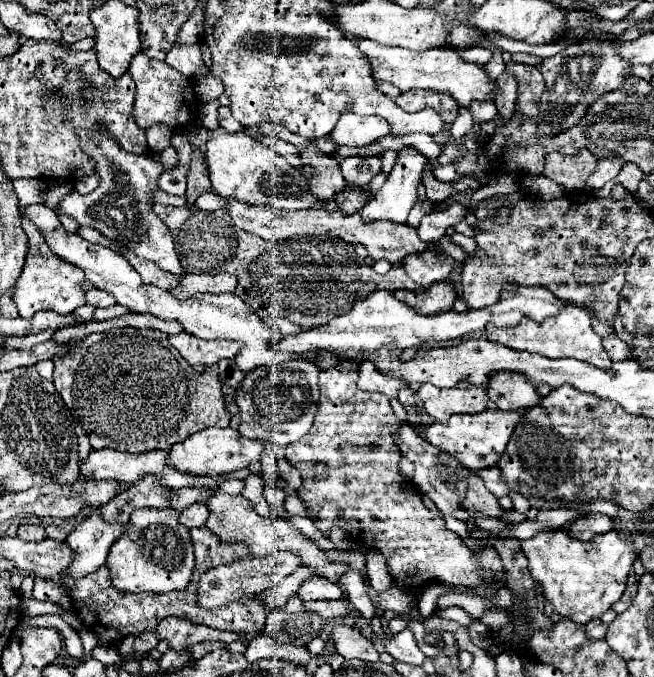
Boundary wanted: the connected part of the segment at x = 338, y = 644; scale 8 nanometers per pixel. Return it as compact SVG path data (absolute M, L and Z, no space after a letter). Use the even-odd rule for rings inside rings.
M337 625L333 629L333 643L339 655L345 659L361 659L363 661L377 661L379 653L371 645L371 641L355 627Z

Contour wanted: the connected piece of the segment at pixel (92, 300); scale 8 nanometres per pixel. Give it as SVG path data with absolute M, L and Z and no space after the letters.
M91 289L87 293L87 303L93 305L93 307L111 307L111 305L117 305L115 297L107 291L101 291L101 289Z

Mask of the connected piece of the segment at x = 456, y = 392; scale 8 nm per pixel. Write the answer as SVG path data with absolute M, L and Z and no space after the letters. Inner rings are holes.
M461 381L461 385L455 385L451 389L441 389L441 395L437 399L429 399L425 403L425 411L433 419L443 421L453 413L481 413L481 409L487 409L487 405L489 397L485 397L483 385Z

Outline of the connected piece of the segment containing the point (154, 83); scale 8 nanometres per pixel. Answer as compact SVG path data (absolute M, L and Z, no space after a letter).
M139 51L127 73L135 81L135 105L133 105L133 117L141 129L149 129L153 125L167 125L173 131L183 131L191 121L197 119L199 113L199 101L195 95L195 81L191 77L183 77L177 69L167 65L165 61L157 61L147 57L143 51Z

